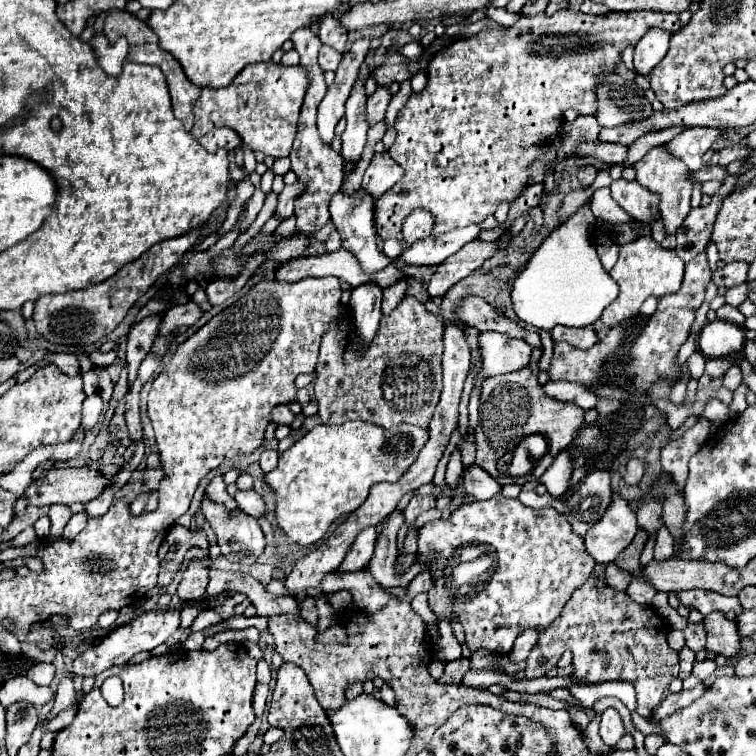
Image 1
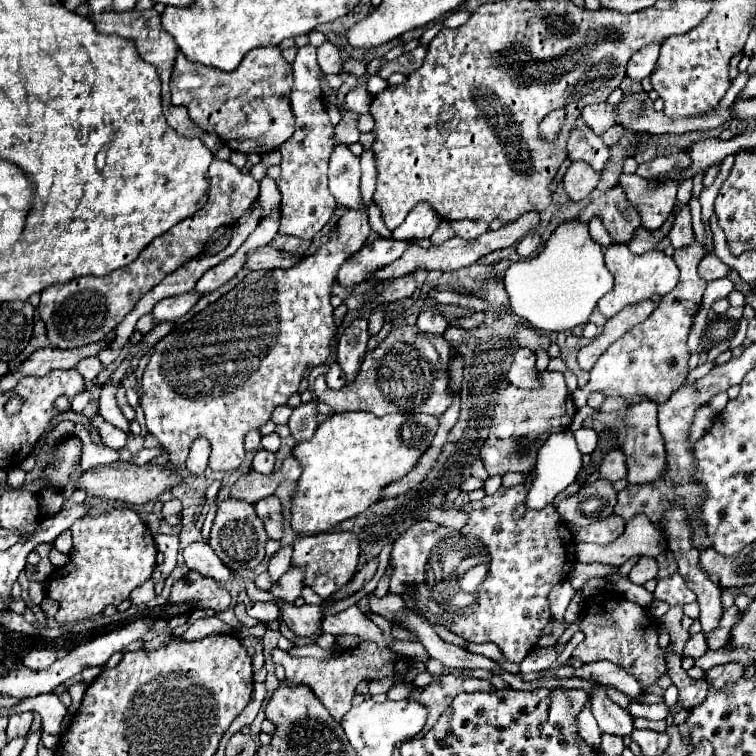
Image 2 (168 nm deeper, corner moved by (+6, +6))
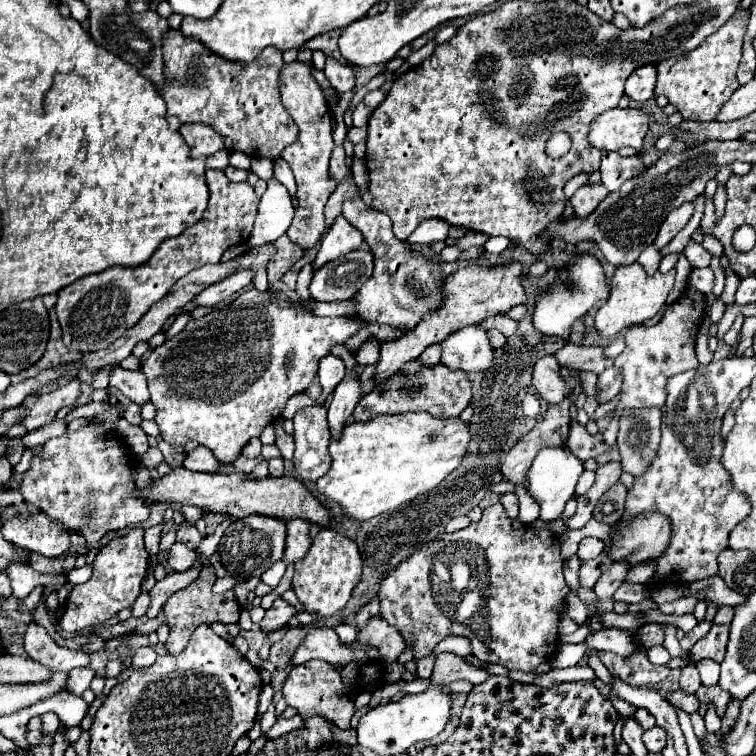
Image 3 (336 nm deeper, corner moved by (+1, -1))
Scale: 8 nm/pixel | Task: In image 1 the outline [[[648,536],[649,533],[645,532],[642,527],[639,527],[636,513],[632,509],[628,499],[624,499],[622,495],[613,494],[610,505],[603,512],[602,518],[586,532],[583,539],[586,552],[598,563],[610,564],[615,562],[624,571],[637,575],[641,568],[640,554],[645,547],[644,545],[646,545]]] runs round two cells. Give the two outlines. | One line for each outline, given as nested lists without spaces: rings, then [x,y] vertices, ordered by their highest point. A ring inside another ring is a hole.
[[[612,495],[602,518],[583,536],[586,552],[598,563],[610,564],[632,543],[639,525],[628,499]]]
[[[639,527],[632,543],[625,549],[625,551],[622,551],[622,553],[618,555],[615,564],[618,564],[618,567],[623,568],[624,571],[629,571],[637,575],[641,568],[640,554],[645,547],[644,545],[646,545],[647,539],[649,538],[648,536],[649,533],[645,532],[642,527]]]

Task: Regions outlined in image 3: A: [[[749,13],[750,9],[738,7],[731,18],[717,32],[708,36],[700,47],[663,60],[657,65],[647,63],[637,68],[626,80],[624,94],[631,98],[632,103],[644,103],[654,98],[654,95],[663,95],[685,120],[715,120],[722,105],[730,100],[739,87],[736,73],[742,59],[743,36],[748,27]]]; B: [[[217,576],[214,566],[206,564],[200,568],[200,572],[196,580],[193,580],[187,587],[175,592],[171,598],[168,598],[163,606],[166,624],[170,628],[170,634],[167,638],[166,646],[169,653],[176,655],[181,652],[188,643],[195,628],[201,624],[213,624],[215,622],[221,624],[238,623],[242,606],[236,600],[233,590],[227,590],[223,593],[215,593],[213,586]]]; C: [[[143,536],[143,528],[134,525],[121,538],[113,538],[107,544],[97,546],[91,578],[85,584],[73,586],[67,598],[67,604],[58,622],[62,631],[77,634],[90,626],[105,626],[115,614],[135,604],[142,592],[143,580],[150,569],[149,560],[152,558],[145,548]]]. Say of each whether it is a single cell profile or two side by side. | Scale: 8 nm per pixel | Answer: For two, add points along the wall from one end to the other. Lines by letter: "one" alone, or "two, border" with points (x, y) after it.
A: two, border (656, 65), (656, 80), (654, 94)
B: one
C: one

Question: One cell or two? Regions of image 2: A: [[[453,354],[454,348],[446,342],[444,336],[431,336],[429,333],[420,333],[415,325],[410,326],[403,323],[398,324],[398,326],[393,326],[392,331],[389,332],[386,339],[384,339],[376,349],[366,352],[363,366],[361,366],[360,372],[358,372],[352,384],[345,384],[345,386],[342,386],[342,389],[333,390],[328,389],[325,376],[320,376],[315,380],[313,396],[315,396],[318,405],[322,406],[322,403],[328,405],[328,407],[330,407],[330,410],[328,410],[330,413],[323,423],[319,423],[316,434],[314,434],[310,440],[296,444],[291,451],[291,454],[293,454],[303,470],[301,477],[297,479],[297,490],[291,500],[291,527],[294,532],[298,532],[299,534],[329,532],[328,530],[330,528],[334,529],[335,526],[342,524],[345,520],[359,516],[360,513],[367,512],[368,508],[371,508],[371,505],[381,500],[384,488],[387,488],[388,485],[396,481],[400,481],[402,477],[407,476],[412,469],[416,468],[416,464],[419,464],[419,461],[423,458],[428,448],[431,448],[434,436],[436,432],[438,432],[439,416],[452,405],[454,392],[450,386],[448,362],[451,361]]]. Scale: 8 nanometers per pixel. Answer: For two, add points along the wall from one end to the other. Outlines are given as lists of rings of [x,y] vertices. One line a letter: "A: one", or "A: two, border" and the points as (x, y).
A: two, border (330, 413), (364, 410), (376, 415), (428, 413), (438, 416)

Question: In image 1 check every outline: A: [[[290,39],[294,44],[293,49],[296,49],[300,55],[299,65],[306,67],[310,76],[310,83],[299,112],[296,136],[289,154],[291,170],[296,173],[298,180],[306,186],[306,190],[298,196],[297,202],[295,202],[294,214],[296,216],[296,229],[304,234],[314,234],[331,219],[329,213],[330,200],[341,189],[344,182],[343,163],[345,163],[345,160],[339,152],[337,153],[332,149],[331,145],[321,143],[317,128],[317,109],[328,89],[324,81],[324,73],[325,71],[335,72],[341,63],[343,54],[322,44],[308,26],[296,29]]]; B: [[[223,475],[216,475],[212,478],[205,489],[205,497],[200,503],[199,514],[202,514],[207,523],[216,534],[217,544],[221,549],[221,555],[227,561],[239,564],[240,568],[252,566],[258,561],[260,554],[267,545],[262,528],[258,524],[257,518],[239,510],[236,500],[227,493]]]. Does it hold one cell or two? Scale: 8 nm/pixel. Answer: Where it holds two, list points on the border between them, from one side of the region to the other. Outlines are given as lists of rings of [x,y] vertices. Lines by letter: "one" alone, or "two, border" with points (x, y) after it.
A: two, border (323, 44), (318, 50), (316, 59), (317, 64), (324, 72)
B: two, border (205, 497), (208, 496), (228, 513), (238, 510)

